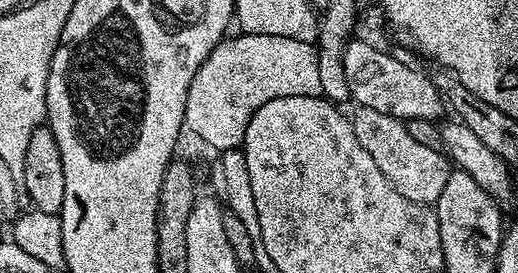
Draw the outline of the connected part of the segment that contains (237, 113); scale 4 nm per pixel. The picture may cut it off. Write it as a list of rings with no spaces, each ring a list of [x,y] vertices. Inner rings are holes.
[[[246,35],[222,39],[220,45],[209,54],[209,59],[199,65],[199,73],[187,89],[185,106],[185,127],[197,139],[202,139],[217,153],[240,148],[245,141],[247,125],[255,117],[255,109],[275,101],[275,97],[318,97],[321,95],[319,85],[319,57],[313,43],[295,41],[295,37],[271,37],[270,35]]]

